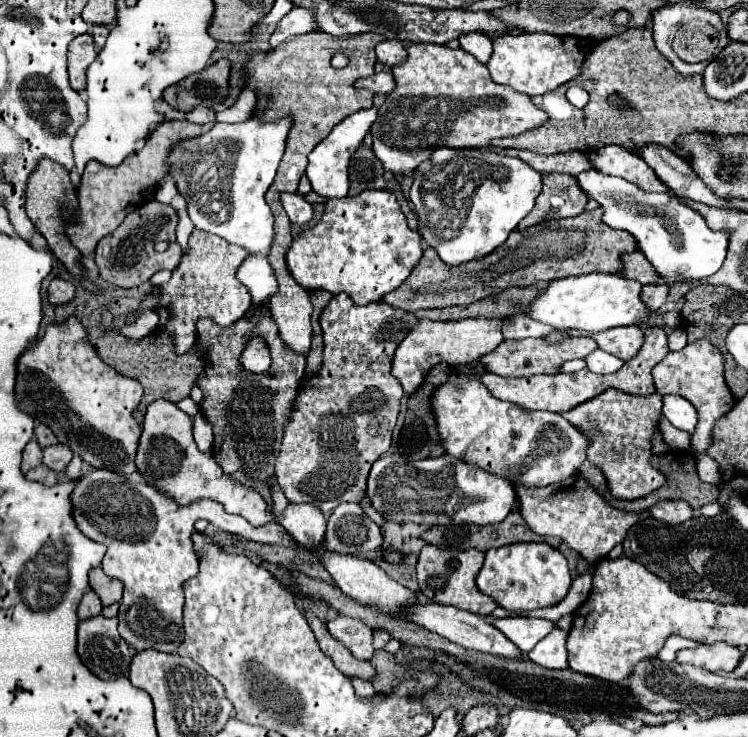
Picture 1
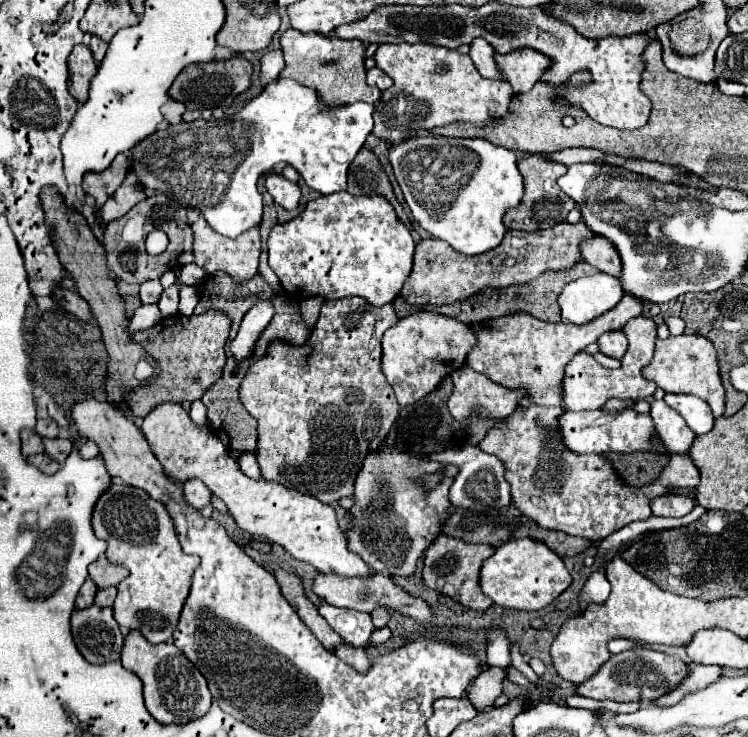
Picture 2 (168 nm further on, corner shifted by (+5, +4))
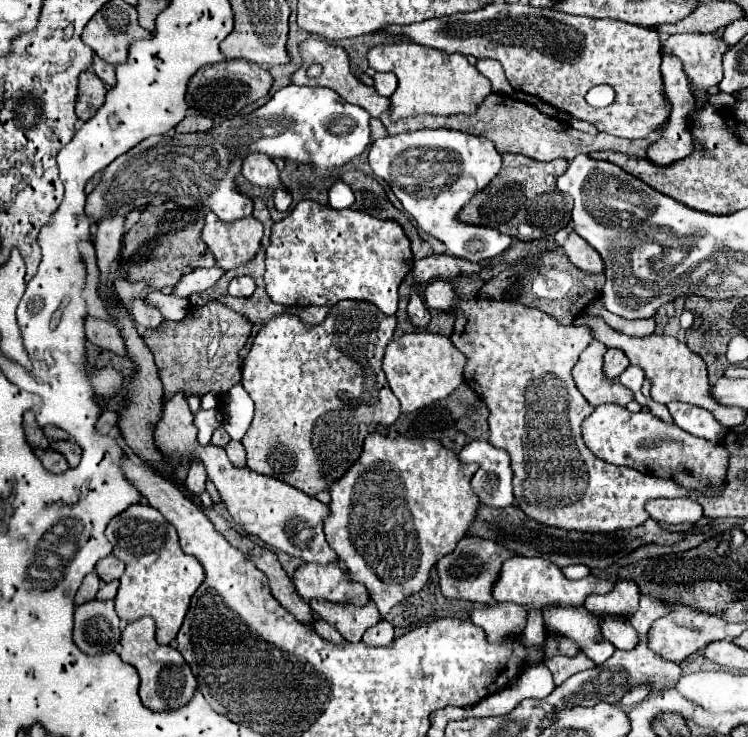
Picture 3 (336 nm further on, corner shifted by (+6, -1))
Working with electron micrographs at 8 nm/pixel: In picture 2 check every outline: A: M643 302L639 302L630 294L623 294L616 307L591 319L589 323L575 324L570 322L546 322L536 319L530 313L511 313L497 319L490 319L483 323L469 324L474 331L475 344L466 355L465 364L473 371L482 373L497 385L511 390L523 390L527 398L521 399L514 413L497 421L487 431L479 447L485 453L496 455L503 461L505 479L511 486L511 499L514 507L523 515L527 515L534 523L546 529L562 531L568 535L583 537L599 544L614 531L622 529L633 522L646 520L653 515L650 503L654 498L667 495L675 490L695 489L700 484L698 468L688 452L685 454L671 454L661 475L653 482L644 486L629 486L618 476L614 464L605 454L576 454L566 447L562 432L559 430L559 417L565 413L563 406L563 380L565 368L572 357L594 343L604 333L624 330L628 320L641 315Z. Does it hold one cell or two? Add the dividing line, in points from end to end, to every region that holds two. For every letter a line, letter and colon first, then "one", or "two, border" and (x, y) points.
A: one

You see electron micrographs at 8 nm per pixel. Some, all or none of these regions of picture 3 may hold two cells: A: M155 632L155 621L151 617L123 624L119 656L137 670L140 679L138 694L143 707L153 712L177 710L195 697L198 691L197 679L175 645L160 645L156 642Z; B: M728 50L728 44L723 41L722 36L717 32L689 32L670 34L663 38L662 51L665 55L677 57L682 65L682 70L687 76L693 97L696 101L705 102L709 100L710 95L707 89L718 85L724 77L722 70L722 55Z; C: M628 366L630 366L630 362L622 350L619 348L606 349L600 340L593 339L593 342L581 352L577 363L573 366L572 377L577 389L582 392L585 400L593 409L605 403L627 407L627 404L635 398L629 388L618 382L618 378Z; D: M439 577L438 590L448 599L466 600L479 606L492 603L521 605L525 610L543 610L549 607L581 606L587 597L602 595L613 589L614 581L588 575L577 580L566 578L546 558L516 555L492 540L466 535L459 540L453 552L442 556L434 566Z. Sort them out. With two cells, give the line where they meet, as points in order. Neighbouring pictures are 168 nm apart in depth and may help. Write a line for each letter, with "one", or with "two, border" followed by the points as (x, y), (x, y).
A: one
B: one
C: two, border (606, 349), (603, 354), (602, 370), (609, 377), (617, 379)
D: two, border (515, 555), (509, 557), (501, 564), (496, 580), (492, 584), (491, 594), (494, 602)

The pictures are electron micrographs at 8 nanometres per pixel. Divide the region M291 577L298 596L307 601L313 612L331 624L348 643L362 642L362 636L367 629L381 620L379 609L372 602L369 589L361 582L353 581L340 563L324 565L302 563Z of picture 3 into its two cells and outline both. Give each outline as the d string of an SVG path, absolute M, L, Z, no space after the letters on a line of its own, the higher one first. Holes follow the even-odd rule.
M302 563L291 577L298 596L307 603L315 599L336 604L367 605L372 602L369 589L353 581L340 563Z
M322 599L308 602L318 617L328 622L345 638L348 643L362 642L362 636L368 628L375 626L381 615L377 605L336 604Z

